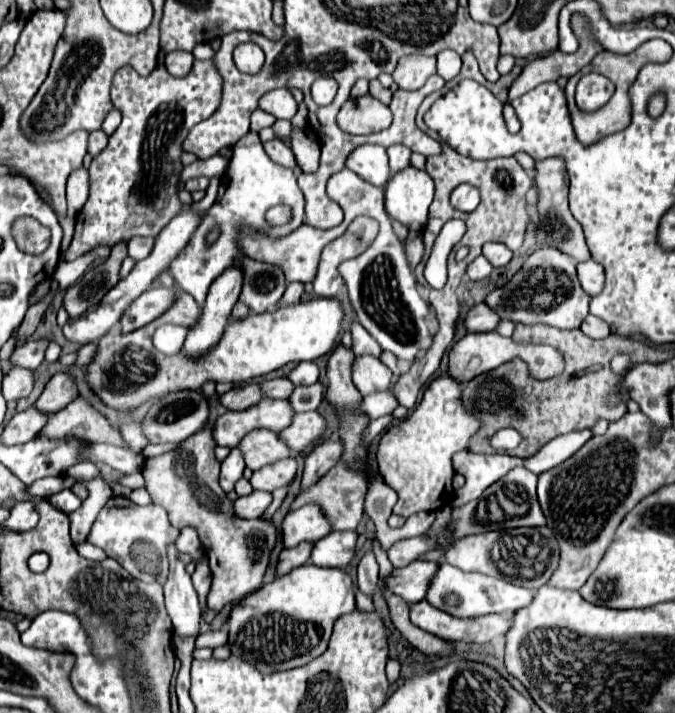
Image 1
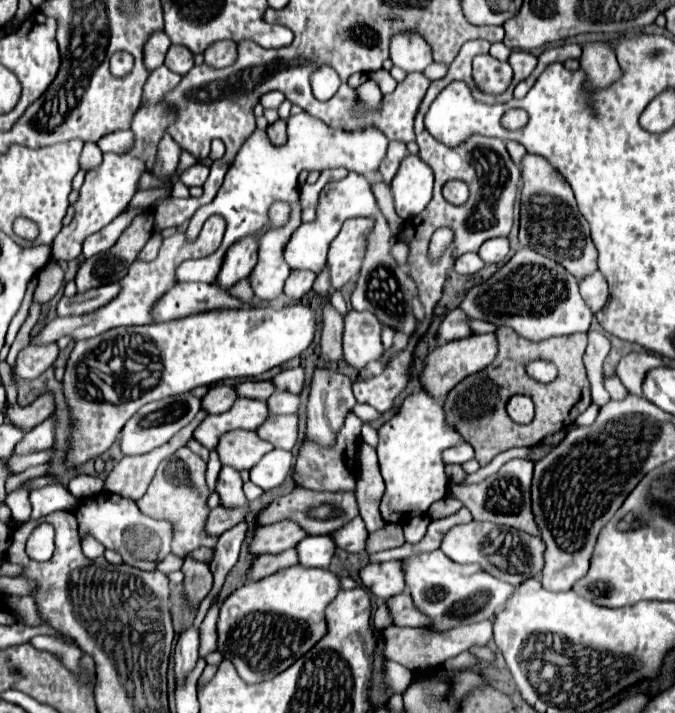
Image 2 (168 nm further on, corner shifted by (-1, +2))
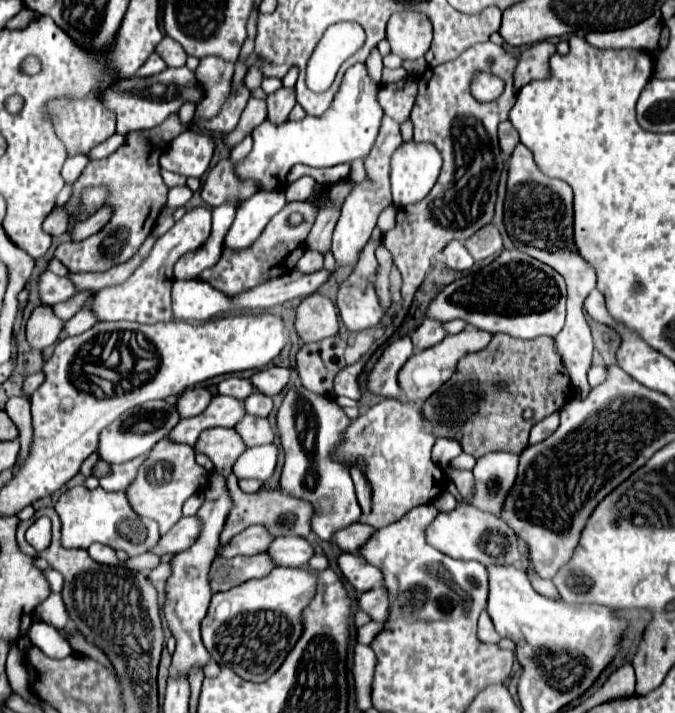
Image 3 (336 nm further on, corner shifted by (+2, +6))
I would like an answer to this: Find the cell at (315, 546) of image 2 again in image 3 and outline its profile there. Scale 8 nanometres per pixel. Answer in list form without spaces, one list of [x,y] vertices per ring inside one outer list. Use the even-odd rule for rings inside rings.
[[[279,536],[267,548],[269,556],[273,556],[273,564],[277,566],[293,566],[303,568],[307,566],[309,558],[313,556],[313,546],[299,536]]]

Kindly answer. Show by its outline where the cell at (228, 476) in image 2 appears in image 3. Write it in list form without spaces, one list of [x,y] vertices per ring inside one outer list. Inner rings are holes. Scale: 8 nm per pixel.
[[[211,472],[209,484],[205,490],[205,502],[197,510],[197,518],[203,522],[201,524],[201,536],[193,542],[191,548],[187,548],[181,554],[175,554],[171,558],[171,576],[165,580],[165,604],[163,604],[163,614],[169,624],[169,630],[173,632],[173,638],[177,640],[177,648],[169,666],[169,678],[173,676],[189,676],[191,668],[205,668],[205,664],[211,660],[209,652],[205,650],[201,642],[201,620],[207,614],[209,602],[211,602],[211,588],[207,580],[209,566],[213,558],[217,556],[219,548],[219,534],[225,526],[225,518],[231,510],[231,500],[229,500],[229,490],[225,488],[225,478],[219,474]]]

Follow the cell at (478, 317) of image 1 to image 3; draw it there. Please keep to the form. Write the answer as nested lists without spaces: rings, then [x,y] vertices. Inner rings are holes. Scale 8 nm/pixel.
[[[425,320],[425,322],[411,334],[411,340],[413,340],[413,346],[415,346],[417,350],[425,350],[425,348],[431,348],[431,346],[439,344],[445,336],[447,336],[447,334],[445,334],[441,322],[437,322],[437,320]]]

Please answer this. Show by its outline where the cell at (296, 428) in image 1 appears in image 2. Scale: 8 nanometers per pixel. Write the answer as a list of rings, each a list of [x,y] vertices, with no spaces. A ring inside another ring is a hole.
[[[270,416],[256,432],[276,448],[292,450],[298,440],[298,416]]]

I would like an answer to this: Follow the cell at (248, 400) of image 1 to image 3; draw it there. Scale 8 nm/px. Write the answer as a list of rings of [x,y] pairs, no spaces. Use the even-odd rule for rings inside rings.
[[[189,388],[177,398],[177,410],[181,412],[181,418],[193,418],[201,414],[209,402],[211,394],[207,388]]]

